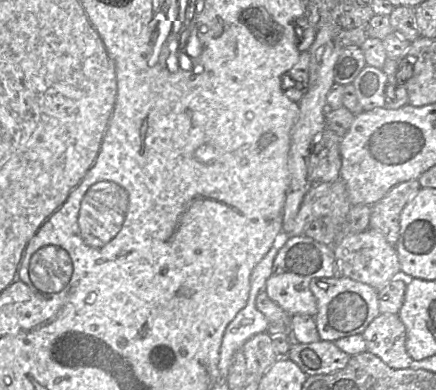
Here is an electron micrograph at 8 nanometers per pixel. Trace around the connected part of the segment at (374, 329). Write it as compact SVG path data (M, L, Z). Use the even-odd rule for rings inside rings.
M380 314L368 325L361 335L366 344L366 352L374 354L387 366L395 370L410 368L413 359L407 353L406 328L398 314Z

